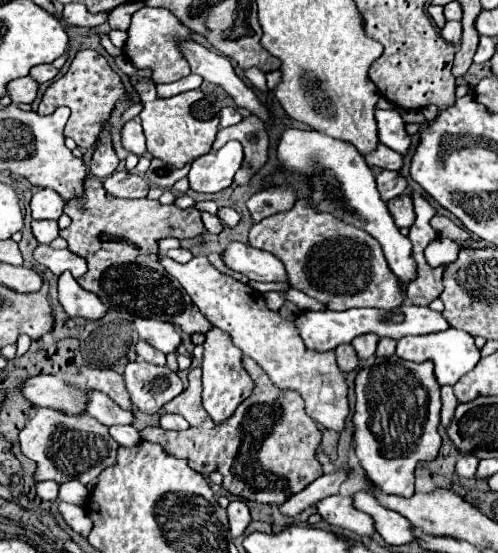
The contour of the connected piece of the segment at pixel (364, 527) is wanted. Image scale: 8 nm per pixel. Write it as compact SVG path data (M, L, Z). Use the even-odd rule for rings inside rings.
M333 495L327 499L321 499L319 503L315 503L317 513L335 527L353 531L357 535L371 535L373 529L373 519L357 509L353 509L351 505L351 497L343 497L343 495Z

